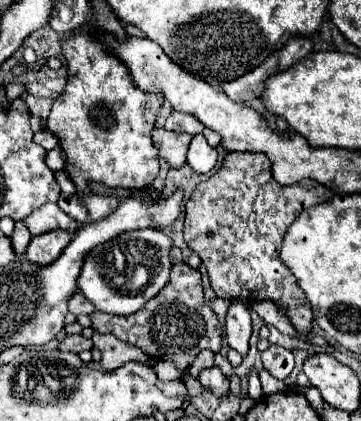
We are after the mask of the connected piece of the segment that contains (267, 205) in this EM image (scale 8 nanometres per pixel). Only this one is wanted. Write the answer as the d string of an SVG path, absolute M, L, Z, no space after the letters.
M229 152L223 160L223 166L211 178L201 182L185 204L185 232L183 232L185 242L191 248L191 252L199 254L199 258L203 260L211 288L215 290L217 298L225 300L243 298L247 302L257 302L257 300L279 302L281 306L287 308L287 316L297 332L303 334L311 332L311 322L313 322L311 304L305 298L303 290L297 286L297 280L291 274L291 270L285 264L281 264L279 252L285 240L285 232L299 216L299 212L303 208L329 200L333 194L335 194L333 190L313 180L301 180L299 184L281 186L273 178L271 162L263 152Z

